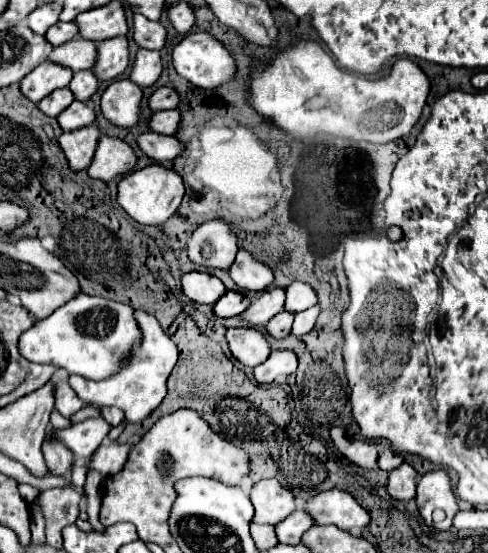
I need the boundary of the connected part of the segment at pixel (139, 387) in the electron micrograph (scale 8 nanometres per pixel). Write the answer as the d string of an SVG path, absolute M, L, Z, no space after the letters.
M135 311L135 319L143 331L143 341L133 349L133 355L125 369L117 373L117 377L91 381L79 375L69 375L69 385L75 389L83 403L97 403L97 405L115 405L125 413L125 419L131 423L143 421L167 395L167 377L177 361L177 347L169 339L169 335L161 329L157 319L145 311Z

